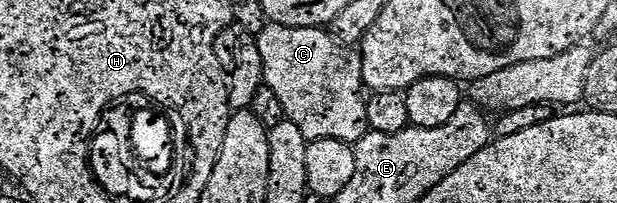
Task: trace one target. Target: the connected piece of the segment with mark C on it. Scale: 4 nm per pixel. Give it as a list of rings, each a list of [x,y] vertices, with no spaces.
[[[271,22],[256,36],[256,45],[262,54],[264,84],[281,99],[287,119],[302,130],[308,141],[340,140],[344,144],[355,145],[369,132],[364,71],[360,53],[355,47],[341,44],[331,31],[324,28],[291,28]]]

